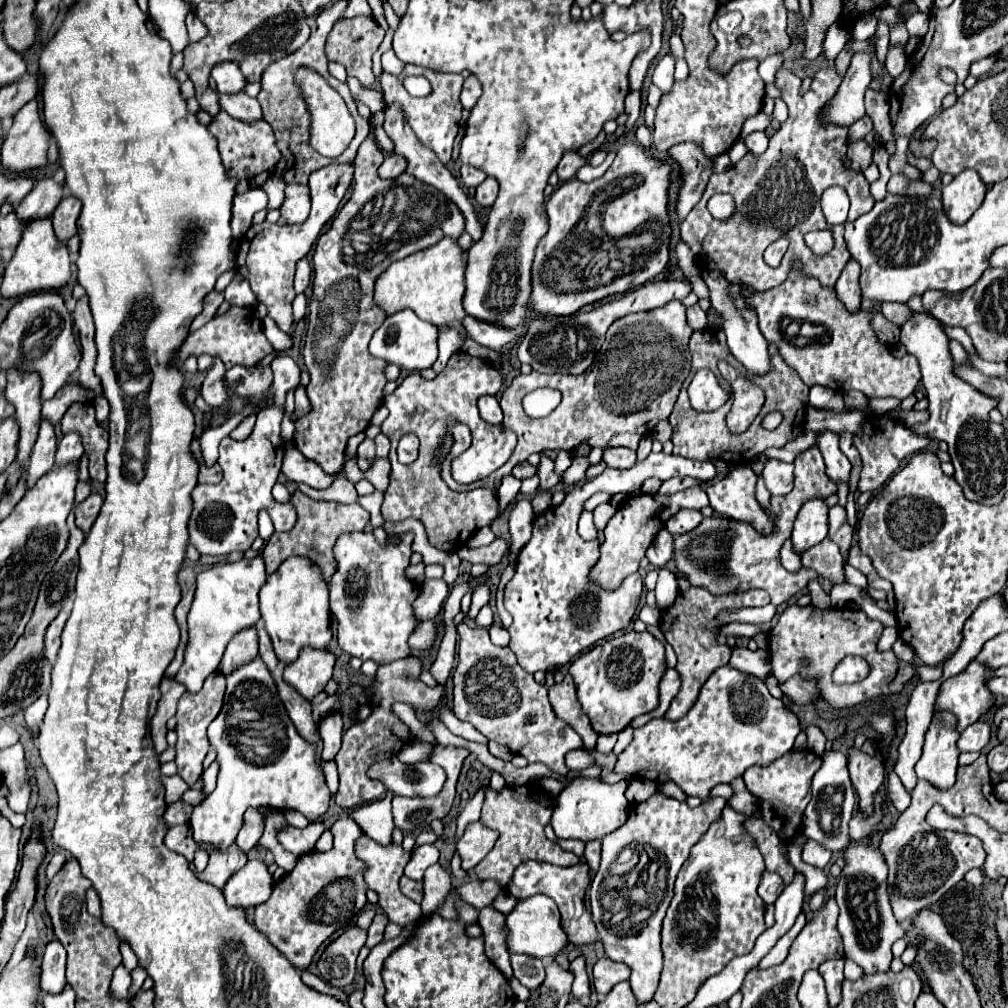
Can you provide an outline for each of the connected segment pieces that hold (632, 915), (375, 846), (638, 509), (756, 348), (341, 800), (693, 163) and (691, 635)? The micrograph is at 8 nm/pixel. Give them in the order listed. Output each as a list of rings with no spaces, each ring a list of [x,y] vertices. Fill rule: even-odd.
[[[656,793],[644,803],[630,805],[628,821],[616,833],[610,833],[602,839],[602,863],[590,883],[592,921],[596,923],[600,941],[604,943],[606,957],[618,963],[626,963],[630,967],[630,985],[638,1003],[652,1001],[660,981],[660,927],[674,895],[672,889],[676,875],[688,859],[690,849],[708,831],[714,819],[720,819],[724,807],[724,797],[714,797],[708,803],[690,809],[686,803],[678,799]],[[630,845],[640,847],[636,851],[644,851],[644,867],[638,867],[638,873],[632,871],[636,875],[634,885],[622,883],[620,887],[612,887],[608,885],[608,869],[618,859],[622,849]]]
[[[364,835],[356,843],[356,855],[368,865],[368,871],[366,871],[366,877],[364,877],[366,885],[378,893],[378,905],[384,909],[388,919],[392,923],[398,923],[398,925],[408,925],[408,923],[418,921],[422,917],[420,905],[406,899],[398,889],[398,881],[404,875],[404,867],[406,867],[408,859],[410,859],[410,853],[406,853],[400,845],[394,845],[394,843],[388,845],[388,847],[382,847],[380,843],[376,843],[376,841],[372,841],[370,837]]]
[[[690,487],[684,491],[678,491],[674,495],[640,495],[630,497],[622,501],[616,515],[608,521],[608,527],[604,529],[604,541],[600,545],[600,559],[596,561],[596,567],[588,573],[588,581],[614,591],[630,573],[638,571],[638,563],[644,557],[644,551],[648,549],[650,541],[654,539],[654,533],[666,525],[666,521],[678,513],[680,509],[702,509],[709,505],[709,499],[705,491],[698,487]]]
[[[704,271],[704,273],[702,273],[702,279],[706,281],[706,285],[708,285],[708,289],[710,289],[712,307],[724,317],[722,329],[724,329],[724,333],[726,333],[726,337],[728,337],[730,353],[744,365],[746,371],[750,371],[750,373],[754,373],[754,375],[758,375],[758,377],[766,375],[766,373],[770,371],[768,343],[766,343],[766,339],[762,337],[762,333],[760,333],[760,329],[758,329],[758,319],[756,319],[754,311],[748,311],[744,299],[738,299],[738,301],[728,299],[728,295],[726,295],[728,281],[726,281],[722,275],[718,275],[718,273],[714,273],[714,271]]]
[[[408,657],[408,659],[398,659],[396,663],[386,663],[386,665],[380,665],[378,671],[376,671],[376,677],[374,677],[374,683],[370,687],[366,687],[366,693],[370,693],[370,717],[358,725],[352,725],[346,733],[344,733],[344,739],[342,739],[342,747],[336,755],[336,765],[338,765],[338,775],[340,775],[340,785],[338,785],[338,791],[334,795],[336,799],[336,805],[344,807],[344,809],[356,809],[368,801],[374,801],[378,799],[386,787],[384,783],[380,781],[374,781],[374,779],[368,779],[368,767],[372,767],[372,763],[380,763],[380,759],[390,759],[394,757],[406,741],[410,741],[414,735],[412,731],[394,715],[392,711],[392,705],[396,701],[402,701],[402,703],[408,703],[416,713],[424,715],[424,725],[426,729],[436,737],[436,745],[454,745],[454,747],[462,747],[466,751],[470,751],[472,755],[476,755],[486,767],[492,769],[492,763],[494,763],[494,755],[488,751],[486,745],[480,745],[480,743],[472,743],[472,741],[466,741],[454,733],[450,733],[446,729],[446,725],[442,721],[438,721],[438,717],[434,717],[434,711],[436,711],[436,705],[442,697],[442,685],[438,685],[432,689],[428,685],[424,685],[420,681],[420,673],[422,673],[422,661],[418,657]]]
[[[680,143],[668,151],[670,159],[680,167],[680,191],[676,201],[676,215],[682,221],[690,209],[700,201],[708,177],[712,175],[712,159],[704,157],[702,149],[696,143]]]
[[[690,587],[688,591],[680,591],[676,601],[668,609],[662,611],[660,629],[666,637],[666,641],[674,647],[674,651],[678,655],[676,671],[682,677],[682,689],[674,697],[672,705],[668,707],[666,715],[664,715],[668,721],[682,719],[692,709],[692,703],[698,699],[698,691],[704,685],[704,681],[708,679],[708,675],[712,675],[712,671],[716,671],[718,667],[728,665],[728,659],[730,659],[728,645],[716,643],[716,629],[720,627],[720,623],[716,621],[716,613],[722,609],[762,607],[768,603],[770,603],[770,597],[762,589],[750,589],[746,593],[732,593],[732,595],[724,595],[724,597],[714,597],[706,589]]]

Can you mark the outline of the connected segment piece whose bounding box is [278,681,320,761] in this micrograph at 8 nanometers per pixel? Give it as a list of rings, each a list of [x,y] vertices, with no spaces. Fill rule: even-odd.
[[[278,681],[278,695],[288,711],[288,717],[292,719],[294,727],[298,729],[300,737],[306,739],[308,743],[316,745],[316,761],[320,761],[320,735],[318,735],[318,723],[312,717],[312,703],[308,703],[304,697],[300,697],[284,681]]]

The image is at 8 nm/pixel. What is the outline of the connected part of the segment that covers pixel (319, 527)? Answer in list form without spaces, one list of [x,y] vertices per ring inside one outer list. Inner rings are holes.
[[[294,491],[292,493],[292,505],[298,511],[298,521],[294,525],[292,531],[288,533],[274,533],[262,549],[262,559],[266,563],[266,573],[272,575],[278,571],[278,567],[284,563],[286,557],[290,555],[300,555],[310,559],[322,573],[324,581],[330,581],[330,577],[336,573],[336,557],[332,555],[332,547],[336,545],[336,539],[344,533],[352,533],[352,531],[364,531],[370,515],[366,509],[362,509],[358,503],[336,503],[336,501],[314,501],[310,497],[306,497],[302,491]]]

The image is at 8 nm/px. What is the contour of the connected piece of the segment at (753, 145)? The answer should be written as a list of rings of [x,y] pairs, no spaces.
[[[754,131],[746,137],[746,147],[750,153],[762,153],[768,147],[768,137],[764,131]]]

